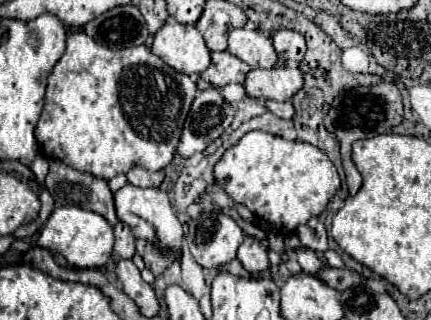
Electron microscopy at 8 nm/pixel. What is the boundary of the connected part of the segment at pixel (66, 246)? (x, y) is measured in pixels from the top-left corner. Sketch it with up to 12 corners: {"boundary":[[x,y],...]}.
{"boundary":[[82,207],[52,211],[36,245],[104,267],[114,231]]}

